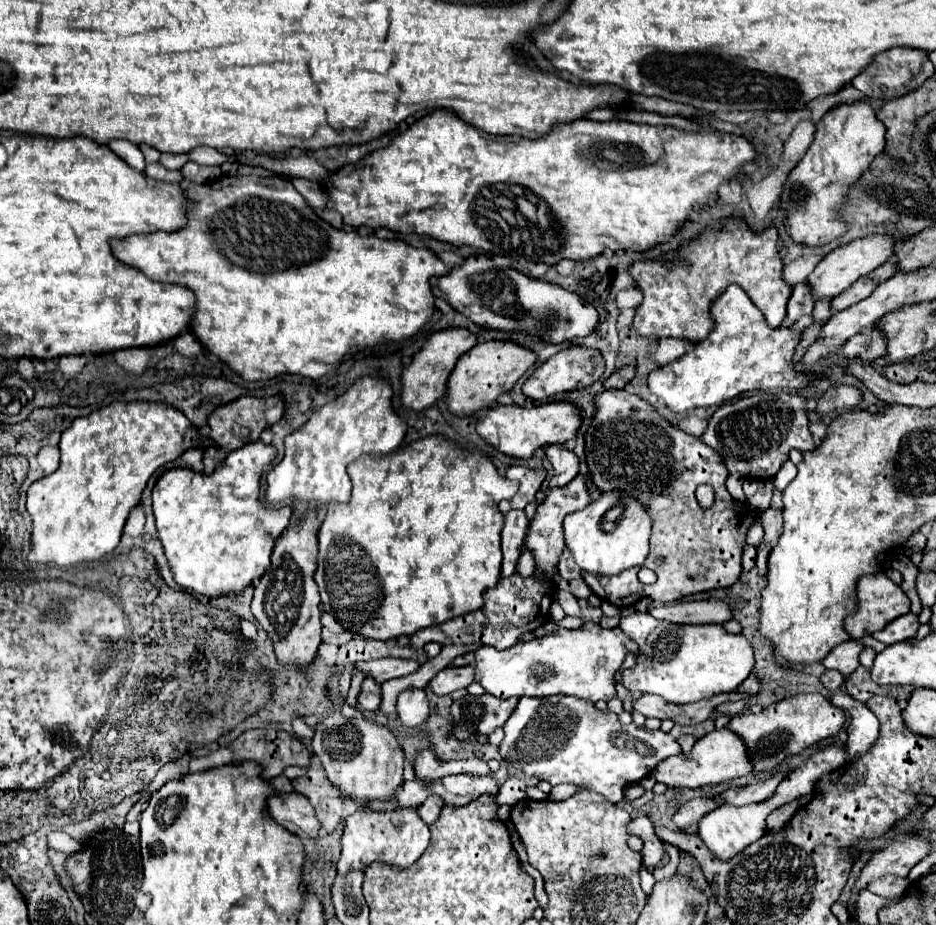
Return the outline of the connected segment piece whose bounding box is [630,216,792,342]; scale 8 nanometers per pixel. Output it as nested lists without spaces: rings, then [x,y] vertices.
[[[728,216],[720,230],[704,228],[690,244],[680,246],[674,260],[646,260],[634,262],[630,274],[644,292],[642,304],[636,308],[632,328],[640,336],[654,338],[686,338],[692,342],[704,340],[714,322],[711,306],[714,300],[730,286],[738,284],[746,290],[750,300],[766,314],[770,326],[780,326],[786,316],[786,302],[792,288],[782,278],[782,258],[778,254],[778,228],[768,226],[762,232],[752,232],[744,218]]]

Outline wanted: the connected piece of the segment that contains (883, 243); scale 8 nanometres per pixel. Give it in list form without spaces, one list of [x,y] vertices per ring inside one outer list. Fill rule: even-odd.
[[[872,234],[870,238],[860,238],[860,240],[848,242],[844,246],[838,246],[836,250],[832,250],[828,256],[824,256],[824,260],[808,276],[808,284],[812,286],[816,300],[838,296],[842,290],[846,290],[860,276],[866,276],[874,268],[878,268],[880,264],[888,262],[894,256],[894,246],[896,246],[894,238],[886,238],[886,234]]]

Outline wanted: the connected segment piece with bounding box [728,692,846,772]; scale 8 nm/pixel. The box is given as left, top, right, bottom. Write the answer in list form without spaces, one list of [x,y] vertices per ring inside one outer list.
[[[814,692],[814,694],[798,694],[792,698],[784,698],[776,704],[770,704],[760,714],[742,712],[730,720],[728,728],[742,736],[748,754],[754,762],[754,770],[762,772],[762,770],[776,770],[778,764],[788,756],[788,752],[798,754],[806,746],[836,736],[844,726],[844,720],[846,720],[844,710],[836,708],[828,698]]]

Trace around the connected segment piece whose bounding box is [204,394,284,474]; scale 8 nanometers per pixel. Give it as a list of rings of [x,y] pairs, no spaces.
[[[280,394],[276,396],[266,396],[266,398],[256,398],[256,396],[240,396],[238,400],[230,402],[230,404],[222,404],[218,406],[210,416],[208,416],[208,426],[210,426],[210,438],[216,442],[216,446],[208,448],[206,458],[204,458],[204,472],[212,474],[222,460],[226,458],[226,454],[230,454],[232,450],[242,448],[244,444],[250,444],[254,440],[260,438],[260,432],[272,424],[276,424],[284,414],[284,398]]]

